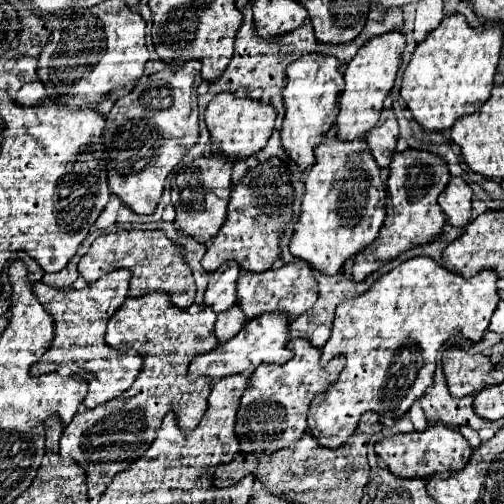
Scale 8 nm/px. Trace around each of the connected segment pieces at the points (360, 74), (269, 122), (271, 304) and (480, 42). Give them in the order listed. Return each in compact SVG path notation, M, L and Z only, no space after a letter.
M400 32L376 36L358 50L354 60L344 70L346 88L340 98L340 114L338 114L338 122L336 122L338 138L350 142L354 138L366 136L376 126L376 122L380 120L382 104L384 104L386 96L390 94L390 90L394 88L394 80L396 80L398 68L402 64L402 54L404 54L404 34L400 34Z
M228 92L214 96L204 116L206 116L206 128L210 132L210 140L212 140L212 154L224 156L232 162L236 158L250 158L258 154L266 146L276 120L276 112L272 106L254 102L250 98L236 98L236 94L228 94Z
M294 260L278 270L266 270L260 274L254 274L254 272L250 274L246 270L240 270L236 290L238 290L238 306L244 310L246 322L266 312L282 312L286 314L288 320L296 320L298 316L306 314L318 298L318 286L316 286L314 272L302 260Z
M462 14L446 16L440 26L428 34L414 50L414 56L404 72L400 96L406 102L412 118L428 132L450 130L452 124L480 110L490 98L494 74L502 50L502 30L476 30L466 24Z

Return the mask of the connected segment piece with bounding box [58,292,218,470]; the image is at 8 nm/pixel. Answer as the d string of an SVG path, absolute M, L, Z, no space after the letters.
M152 292L142 298L126 298L122 308L118 308L108 322L106 344L118 352L134 350L140 354L140 376L122 396L94 410L86 410L84 414L76 414L64 428L58 454L62 458L70 456L78 462L78 466L84 466L84 470L90 464L102 462L134 462L154 442L156 430L168 412L178 416L178 426L184 432L198 426L208 408L210 380L198 378L196 382L188 382L186 376L188 364L196 358L196 354L208 352L218 344L214 338L214 322L216 314L210 308L206 310L204 306L192 304L188 310L180 310L170 304L170 298L164 292Z

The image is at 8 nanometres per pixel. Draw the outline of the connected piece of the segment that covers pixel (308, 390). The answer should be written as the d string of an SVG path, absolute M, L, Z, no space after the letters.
M292 340L292 360L284 366L262 364L250 376L248 386L240 398L240 410L236 416L234 432L240 440L240 452L276 452L286 446L292 446L306 432L308 406L316 394L326 390L338 380L346 359L337 356L326 367L320 366L320 350L314 348L308 340Z

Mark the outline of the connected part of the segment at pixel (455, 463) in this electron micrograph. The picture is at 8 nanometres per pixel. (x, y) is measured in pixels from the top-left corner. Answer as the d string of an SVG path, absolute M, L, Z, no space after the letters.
M442 424L428 426L424 432L410 432L410 434L396 434L392 438L384 438L374 446L378 458L386 464L386 468L400 478L430 478L440 472L454 472L462 470L472 456L472 448L468 440L458 432L450 430Z

